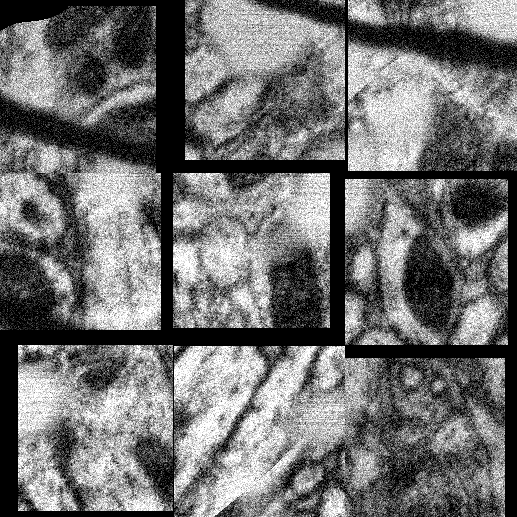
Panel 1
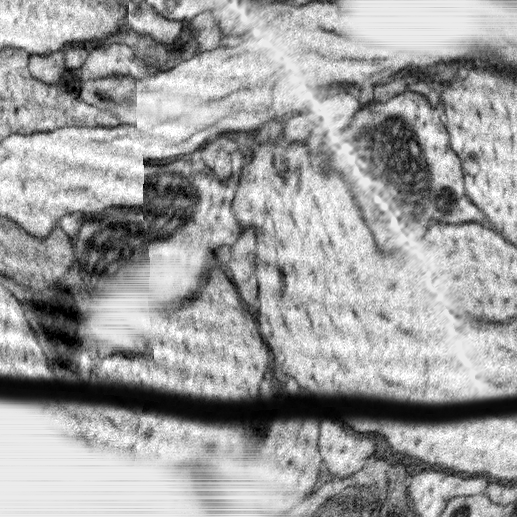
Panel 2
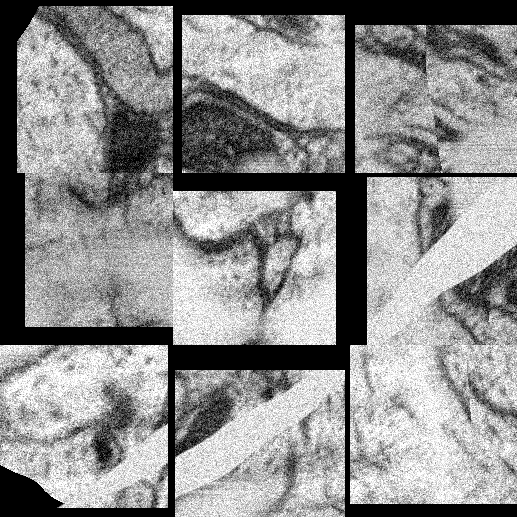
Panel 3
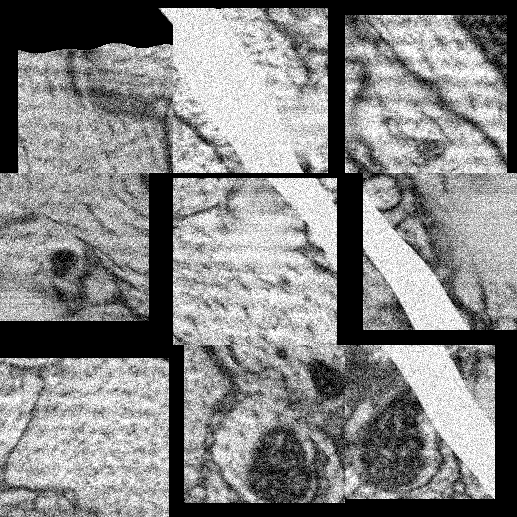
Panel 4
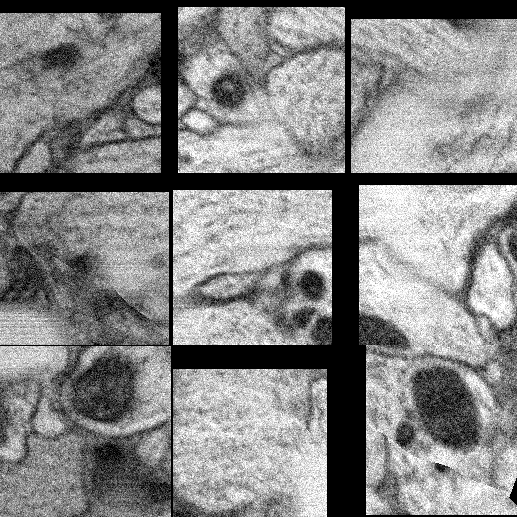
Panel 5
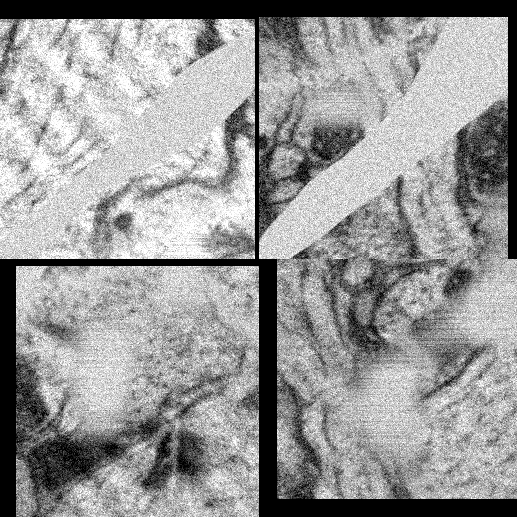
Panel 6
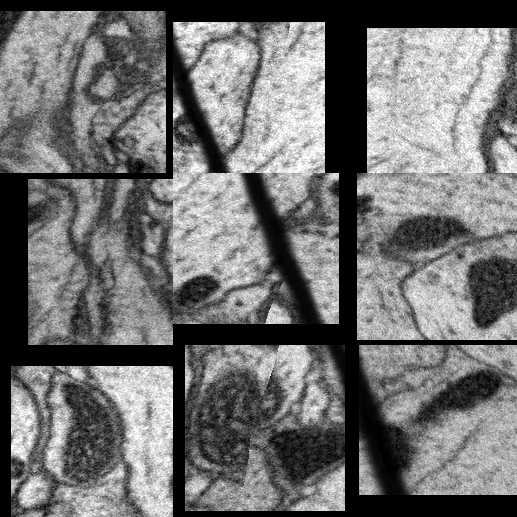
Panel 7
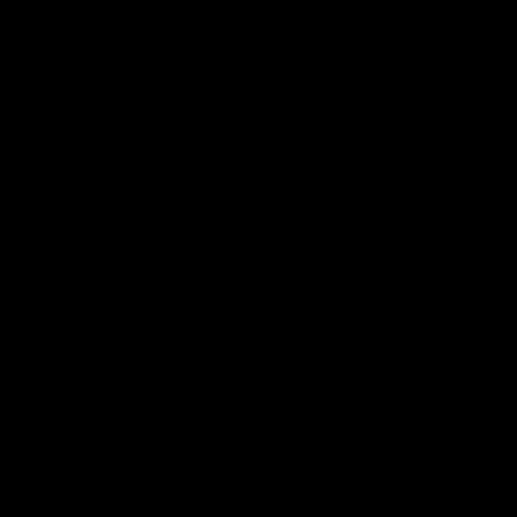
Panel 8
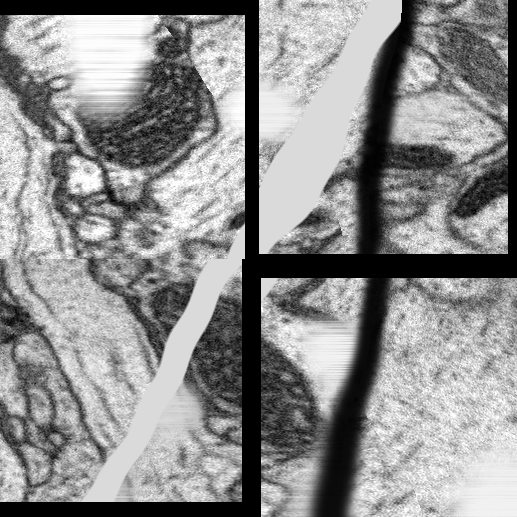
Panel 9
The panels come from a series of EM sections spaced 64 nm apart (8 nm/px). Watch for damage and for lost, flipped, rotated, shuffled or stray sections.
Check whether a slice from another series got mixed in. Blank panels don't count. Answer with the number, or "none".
1

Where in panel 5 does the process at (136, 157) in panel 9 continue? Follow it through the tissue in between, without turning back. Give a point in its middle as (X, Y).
(223, 87)

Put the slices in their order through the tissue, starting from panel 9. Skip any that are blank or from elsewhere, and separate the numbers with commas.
9, 2, 3, 6, 7, 4, 5

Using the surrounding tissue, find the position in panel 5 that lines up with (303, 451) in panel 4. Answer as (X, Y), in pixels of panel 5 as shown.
(95, 360)

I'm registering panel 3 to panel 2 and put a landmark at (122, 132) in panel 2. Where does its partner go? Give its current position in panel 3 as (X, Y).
(271, 35)

